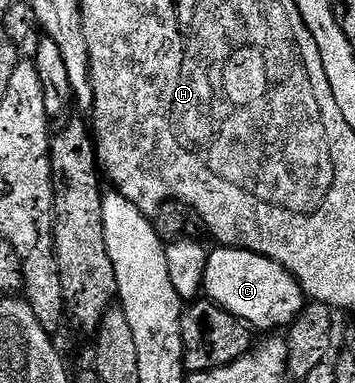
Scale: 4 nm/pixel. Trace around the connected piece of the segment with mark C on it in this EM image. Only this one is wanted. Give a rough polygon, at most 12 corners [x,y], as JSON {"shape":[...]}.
{"shape":[[247,249],[207,256],[204,293],[254,331],[308,304],[280,263]]}

